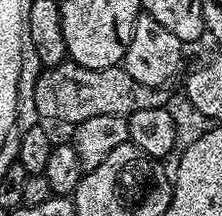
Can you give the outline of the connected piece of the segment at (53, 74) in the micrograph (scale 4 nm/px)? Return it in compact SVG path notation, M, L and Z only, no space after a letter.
M71 62L56 64L43 69L35 82L35 110L44 121L62 122L75 126L86 118L98 118L98 114L118 114L129 116L134 110L154 110L165 107L169 102L167 87L151 88L134 82L123 66L90 70Z

